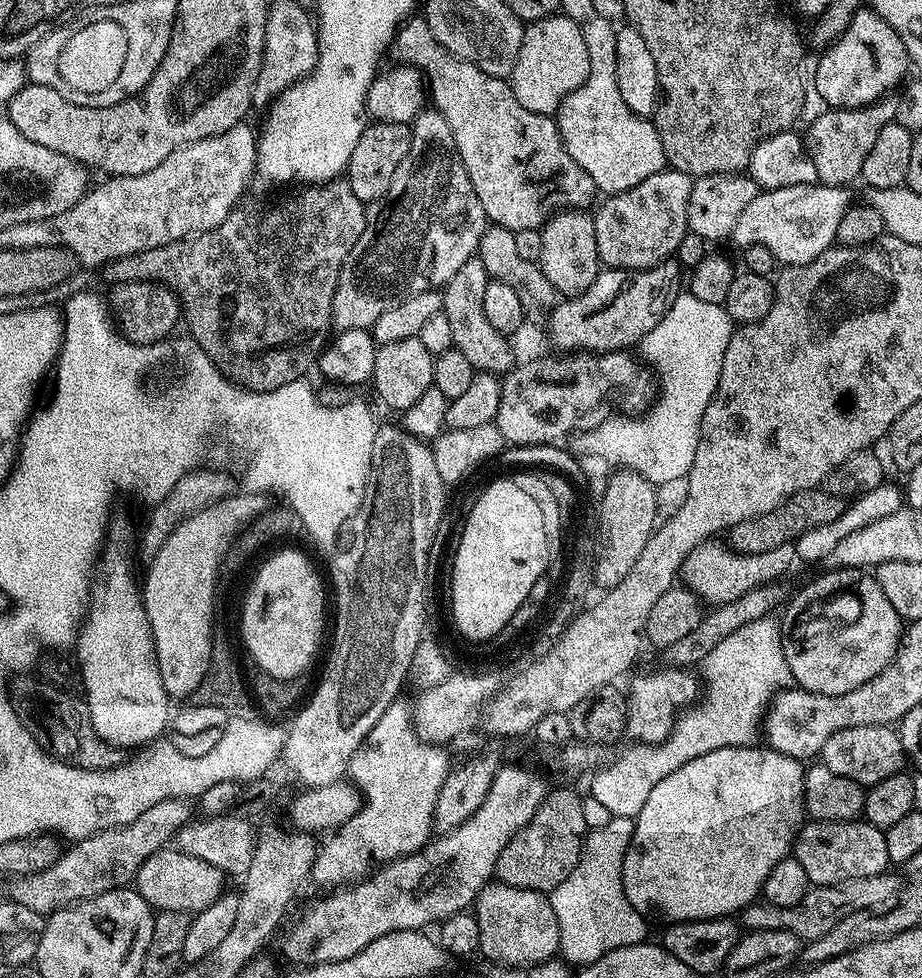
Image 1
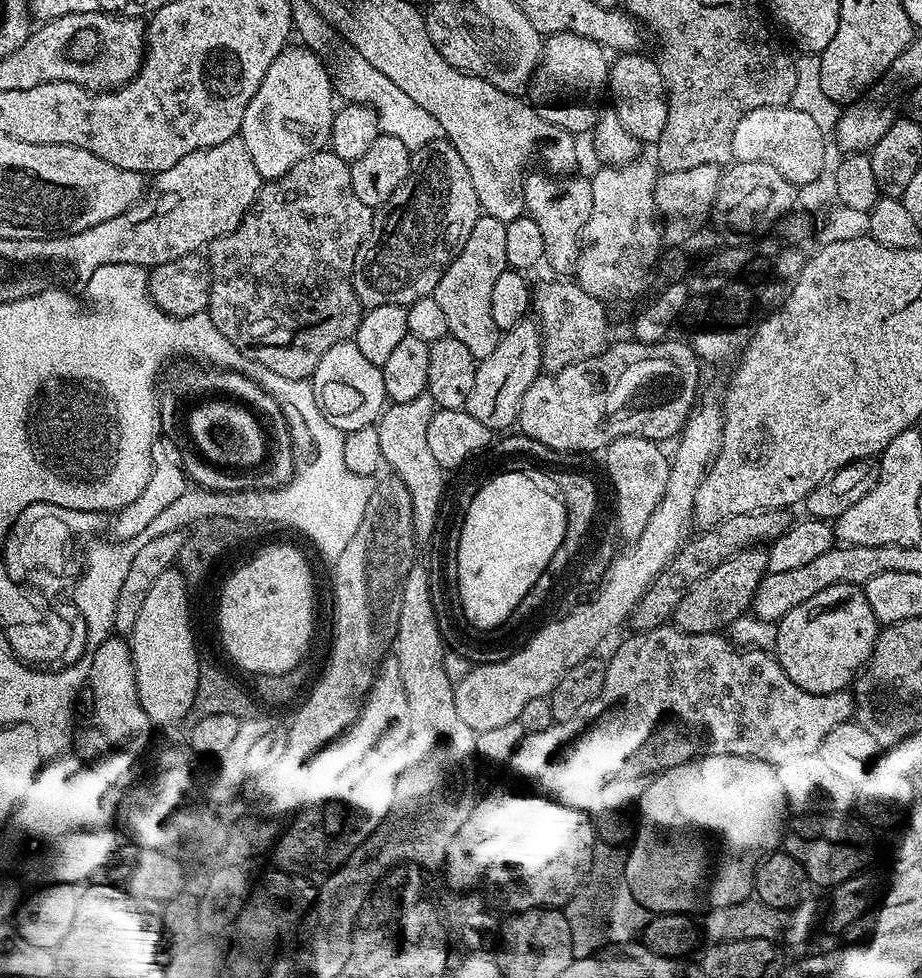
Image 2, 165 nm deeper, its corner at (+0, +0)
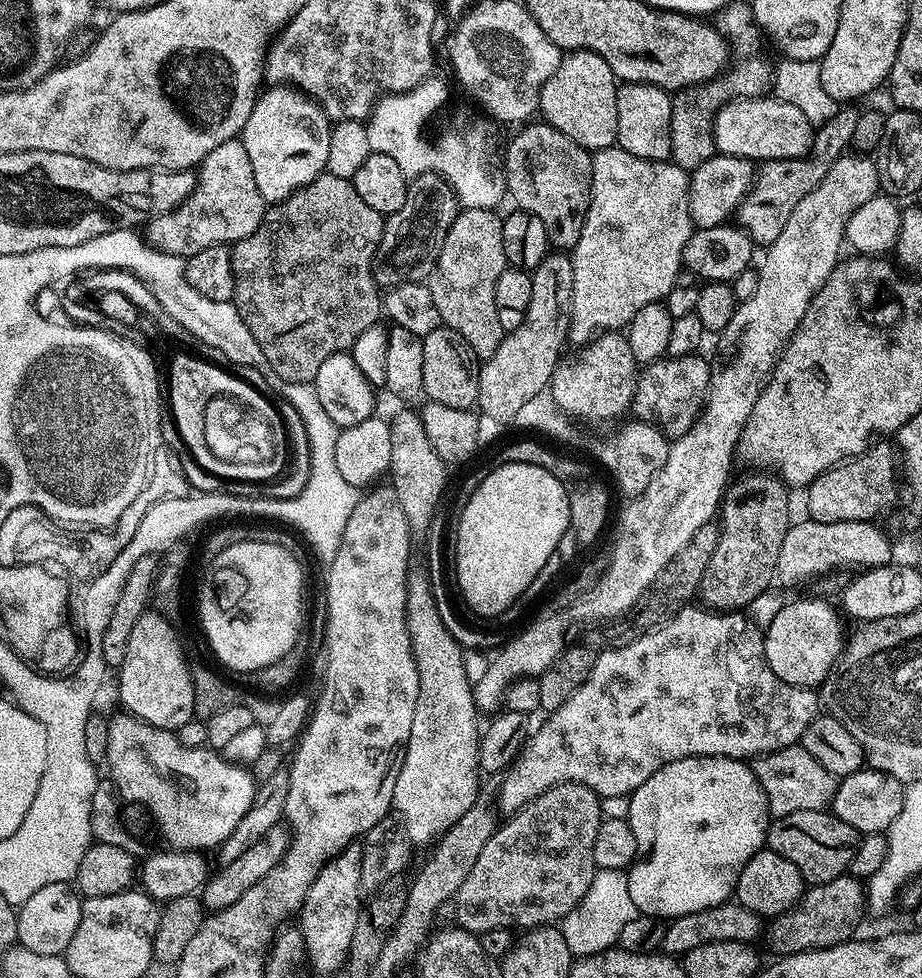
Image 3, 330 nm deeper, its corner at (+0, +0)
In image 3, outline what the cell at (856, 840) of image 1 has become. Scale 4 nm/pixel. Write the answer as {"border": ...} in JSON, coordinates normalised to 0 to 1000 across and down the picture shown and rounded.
{"border":[[[866,828],[861,832],[841,835],[833,844],[832,870],[848,873],[852,881],[861,881],[877,905],[900,902],[916,895],[933,863],[934,852],[913,840],[901,828]]]}

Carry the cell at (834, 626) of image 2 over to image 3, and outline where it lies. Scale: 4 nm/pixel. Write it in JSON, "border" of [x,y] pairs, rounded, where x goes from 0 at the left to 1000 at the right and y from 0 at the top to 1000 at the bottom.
{"border":[[[859,613],[838,628],[833,642],[831,638],[828,643],[829,672],[846,696],[879,704],[894,698],[918,653],[908,626],[894,613]]]}

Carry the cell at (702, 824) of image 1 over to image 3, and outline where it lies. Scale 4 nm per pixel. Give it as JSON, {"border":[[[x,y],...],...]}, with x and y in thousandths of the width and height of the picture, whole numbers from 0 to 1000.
{"border":[[[749,773],[718,783],[718,787],[705,791],[705,796],[701,796],[701,800],[696,800],[696,804],[692,804],[692,808],[687,810],[683,815],[683,832],[680,840],[683,849],[688,849],[688,857],[692,857],[690,881],[679,892],[683,906],[683,918],[688,918],[691,934],[717,939],[732,939],[740,935],[753,935],[757,930],[766,930],[770,926],[789,924],[795,919],[798,903],[803,897],[803,892],[809,885],[809,881],[813,881],[813,877],[818,877],[818,873],[830,866],[835,831],[831,812],[822,800],[822,796],[808,778],[793,777],[786,773]]]}

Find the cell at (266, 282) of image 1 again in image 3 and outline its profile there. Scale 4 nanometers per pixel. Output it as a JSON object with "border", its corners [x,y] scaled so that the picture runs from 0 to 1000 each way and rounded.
{"border":[[[352,174],[305,209],[294,210],[280,235],[251,251],[256,285],[254,310],[271,342],[284,354],[289,370],[307,389],[329,393],[342,390],[354,366],[377,360],[388,342],[401,337],[413,326],[414,299],[406,281],[406,267],[418,235],[418,222],[393,207],[381,183],[363,181]]]}

